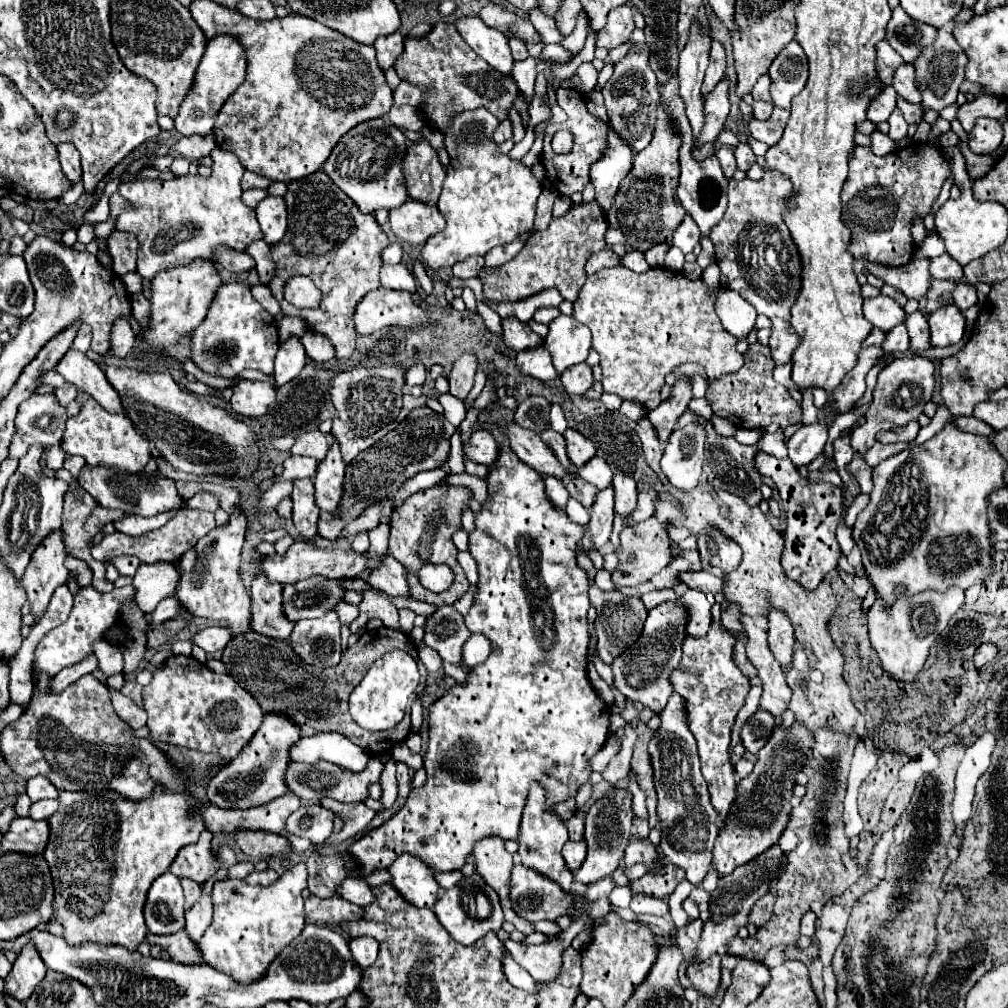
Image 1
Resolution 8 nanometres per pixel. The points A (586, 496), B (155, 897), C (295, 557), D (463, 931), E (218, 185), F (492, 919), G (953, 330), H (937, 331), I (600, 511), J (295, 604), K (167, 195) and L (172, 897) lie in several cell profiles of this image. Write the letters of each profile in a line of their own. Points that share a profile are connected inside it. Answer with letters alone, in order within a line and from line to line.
A
B L
C
D F
E K
G H
I
J

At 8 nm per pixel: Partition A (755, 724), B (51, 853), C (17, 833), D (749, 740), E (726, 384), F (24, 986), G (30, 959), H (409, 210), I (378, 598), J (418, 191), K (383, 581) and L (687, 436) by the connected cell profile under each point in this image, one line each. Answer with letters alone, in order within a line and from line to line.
A D
B
C
E
F G
H
I
J
K
L

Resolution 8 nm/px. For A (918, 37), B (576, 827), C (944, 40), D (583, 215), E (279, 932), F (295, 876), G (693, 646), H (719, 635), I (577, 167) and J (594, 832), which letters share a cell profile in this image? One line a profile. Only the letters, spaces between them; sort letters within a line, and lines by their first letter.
A
B
C
D
E F
G H
I
J

